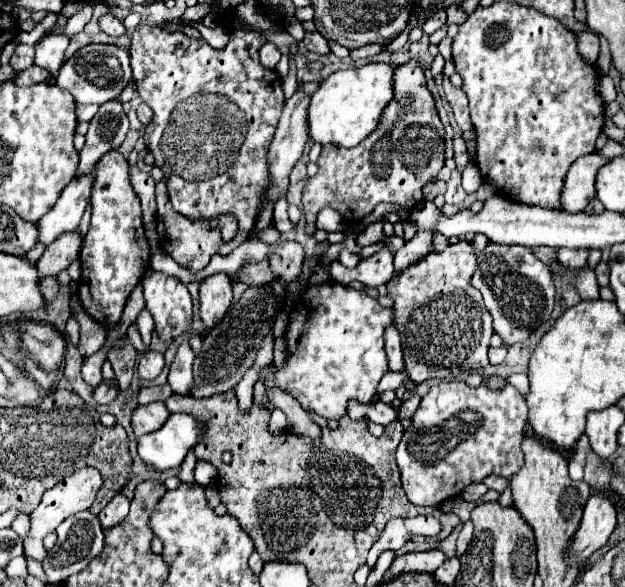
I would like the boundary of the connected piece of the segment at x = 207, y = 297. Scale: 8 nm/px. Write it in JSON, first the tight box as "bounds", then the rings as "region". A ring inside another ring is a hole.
{"bounds":[200,273,232,327],"region":[[[214,273],[200,283],[200,317],[206,327],[214,327],[232,303],[232,279],[228,273]]]}

